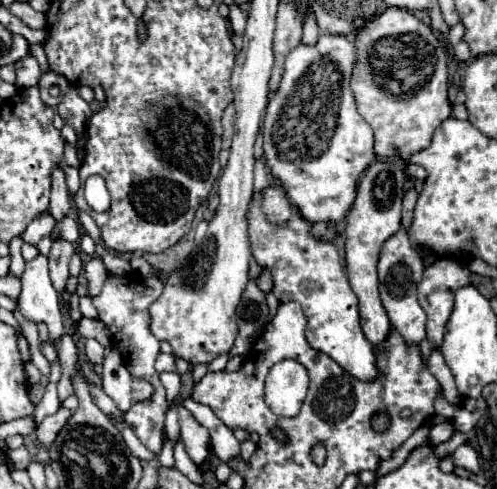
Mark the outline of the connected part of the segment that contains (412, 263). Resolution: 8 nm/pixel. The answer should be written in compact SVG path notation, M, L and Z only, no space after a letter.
M400 229L396 235L392 235L380 251L380 261L378 261L378 279L380 279L380 299L382 305L388 313L390 325L410 343L416 345L426 337L426 313L418 303L418 295L416 295L416 287L422 279L422 261L416 253L416 249L412 247L410 239L408 239L408 231Z

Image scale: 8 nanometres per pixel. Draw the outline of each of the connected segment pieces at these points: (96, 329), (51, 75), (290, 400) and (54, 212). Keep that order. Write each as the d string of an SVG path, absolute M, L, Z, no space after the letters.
M82 317L76 323L76 335L80 335L80 337L94 337L102 345L110 345L112 343L108 327L100 319L86 319L86 317Z
M54 71L42 73L40 83L38 83L42 101L44 101L46 105L52 105L52 107L56 107L56 105L62 101L62 97L70 91L70 87L72 87L72 85L70 85L62 75L58 75L58 73L54 73Z
M296 359L276 363L266 379L266 403L282 417L294 417L308 393L308 371Z
M56 167L52 171L52 195L50 195L50 215L60 221L64 219L72 209L72 201L68 197L68 191L66 191L66 183L64 183L64 173L62 173L62 167Z

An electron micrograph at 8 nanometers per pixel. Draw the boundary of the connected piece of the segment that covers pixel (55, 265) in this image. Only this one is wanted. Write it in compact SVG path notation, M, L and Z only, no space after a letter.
M54 239L52 241L52 249L50 249L50 277L52 277L52 283L56 287L58 293L64 293L64 285L66 285L66 279L70 277L68 275L68 261L70 257L74 255L74 245L64 241L64 239Z

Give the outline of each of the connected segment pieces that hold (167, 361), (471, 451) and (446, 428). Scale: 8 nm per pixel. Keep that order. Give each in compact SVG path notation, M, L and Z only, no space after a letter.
M160 353L158 359L156 359L156 371L158 371L158 373L162 373L162 371L176 371L174 359L176 359L176 357L174 357L172 353L170 353L170 355Z
M462 443L456 451L454 451L454 463L472 471L472 473L478 473L480 471L480 461L478 461L478 453L476 449L470 445L470 443Z
M452 421L432 425L430 433L428 433L428 441L430 441L430 445L440 445L440 443L448 441L452 437L452 433L454 433L454 423Z

